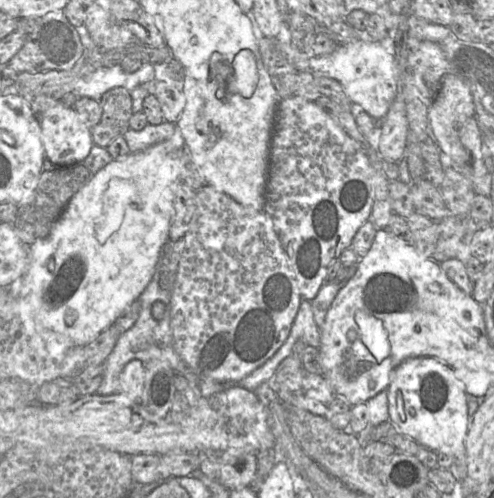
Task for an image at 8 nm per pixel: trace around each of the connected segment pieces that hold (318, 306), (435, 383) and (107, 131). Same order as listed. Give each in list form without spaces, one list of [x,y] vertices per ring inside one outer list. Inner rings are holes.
[[[358,263],[351,267],[343,267],[334,280],[325,282],[320,288],[318,294],[310,301],[314,320],[319,329],[322,328],[327,311],[338,292],[355,275],[358,269]]]
[[[418,356],[394,370],[387,387],[389,420],[422,447],[443,452],[452,458],[449,468],[462,482],[467,477],[465,440],[468,432],[468,401],[464,384],[447,363],[433,356]]]
[[[116,87],[103,94],[99,103],[102,117],[99,124],[90,129],[94,145],[106,148],[118,136],[123,136],[129,128],[132,115],[130,91]]]

